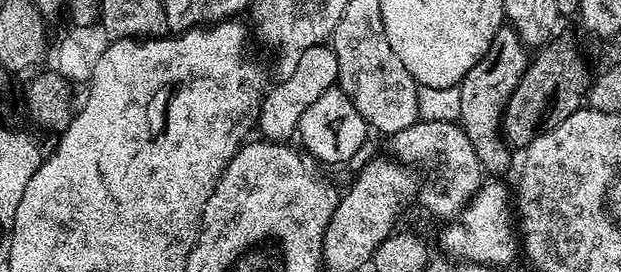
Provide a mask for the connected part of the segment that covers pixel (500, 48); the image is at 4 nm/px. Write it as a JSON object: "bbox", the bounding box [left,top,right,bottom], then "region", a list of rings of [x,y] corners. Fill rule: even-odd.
{"bbox":[457,25,532,172],"region":[[[504,25],[492,37],[492,45],[468,69],[468,73],[458,84],[460,89],[460,117],[457,122],[468,133],[472,141],[472,149],[476,149],[476,157],[480,161],[483,172],[506,171],[510,167],[511,148],[502,138],[502,114],[512,97],[514,90],[524,77],[526,64],[532,58],[526,42],[519,37],[518,32],[510,25]]]}

